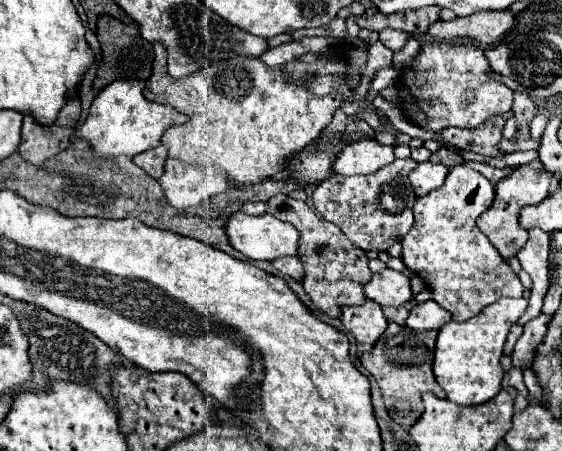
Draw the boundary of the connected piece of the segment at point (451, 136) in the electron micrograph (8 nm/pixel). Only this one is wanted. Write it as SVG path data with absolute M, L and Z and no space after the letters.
M498 119L496 123L484 123L476 129L458 129L448 127L448 131L440 131L438 137L458 149L466 149L486 157L502 157L498 151L498 141L502 139L504 121Z

